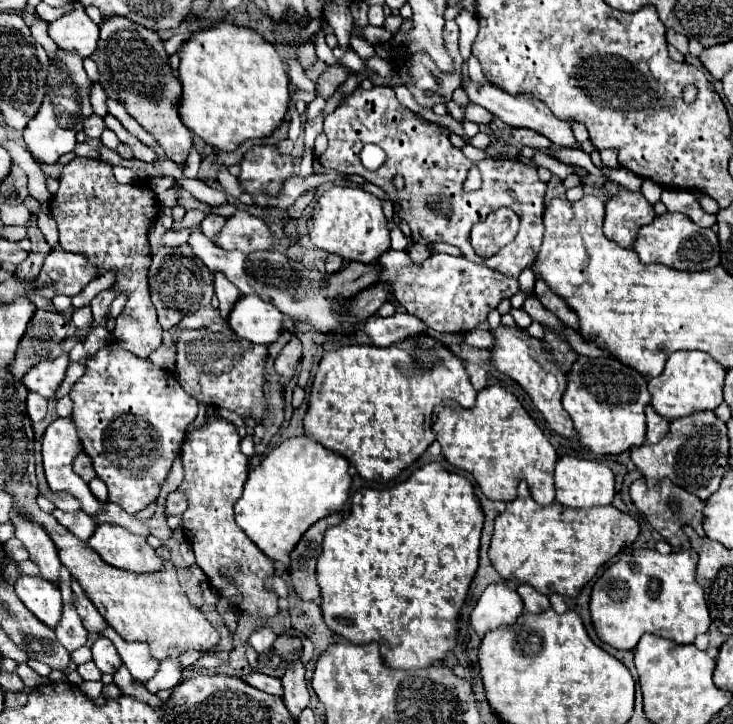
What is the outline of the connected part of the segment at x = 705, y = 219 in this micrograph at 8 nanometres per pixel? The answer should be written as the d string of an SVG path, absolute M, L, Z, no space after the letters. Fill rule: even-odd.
M666 189L662 193L662 201L670 213L684 213L686 217L690 217L696 225L700 225L702 228L710 228L716 223L716 217L704 213L704 209L696 201L696 197L688 191L668 191Z

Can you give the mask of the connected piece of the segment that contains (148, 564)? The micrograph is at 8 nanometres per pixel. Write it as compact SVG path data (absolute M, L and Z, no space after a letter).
M102 523L88 539L88 547L94 549L108 565L134 573L156 573L164 569L164 559L146 543L146 537L134 535L128 529L112 523Z

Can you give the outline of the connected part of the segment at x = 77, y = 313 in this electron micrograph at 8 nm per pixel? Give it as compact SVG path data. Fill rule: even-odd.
M90 307L74 309L74 313L72 313L72 323L76 325L76 329L86 329L86 327L92 323L92 311L90 311Z

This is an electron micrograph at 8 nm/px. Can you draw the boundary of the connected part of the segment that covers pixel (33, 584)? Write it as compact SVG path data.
M18 577L14 589L22 603L40 619L46 627L54 629L62 615L60 589L42 577Z

